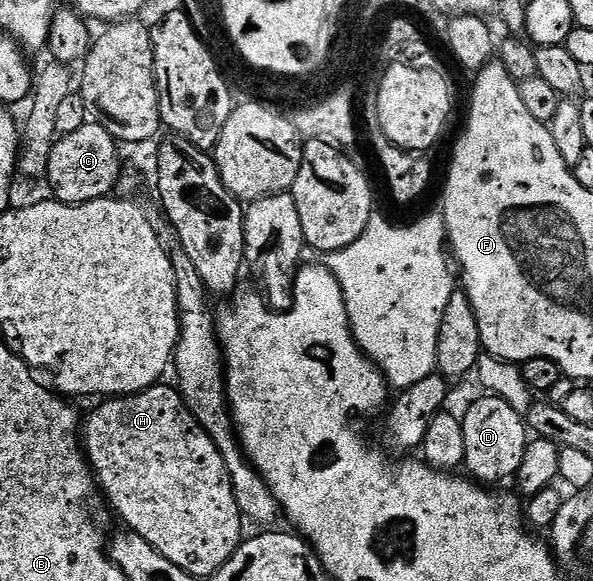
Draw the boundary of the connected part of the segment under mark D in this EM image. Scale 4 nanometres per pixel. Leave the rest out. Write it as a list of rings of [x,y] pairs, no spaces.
[[[482,394],[482,397],[461,417],[464,426],[465,471],[475,481],[486,486],[498,486],[501,480],[517,477],[524,461],[528,443],[528,424],[524,416],[501,396]]]

